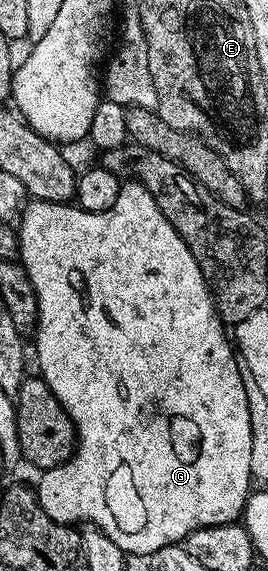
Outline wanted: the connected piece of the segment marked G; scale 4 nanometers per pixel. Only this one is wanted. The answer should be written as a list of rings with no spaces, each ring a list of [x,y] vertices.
[[[133,179],[127,180],[125,184],[123,184],[120,195],[111,209],[108,211],[100,211],[99,213],[89,213],[88,211],[78,208],[77,204],[74,203],[59,203],[56,201],[39,201],[34,199],[23,208],[22,216],[16,225],[16,230],[18,235],[18,257],[20,258],[21,265],[28,271],[28,279],[32,279],[32,287],[36,291],[36,299],[38,300],[38,327],[32,337],[32,340],[34,340],[34,349],[38,352],[39,370],[37,369],[37,372],[40,374],[42,380],[48,383],[52,395],[56,395],[56,399],[72,419],[76,430],[76,444],[72,456],[60,467],[52,467],[51,469],[45,470],[45,472],[39,476],[42,478],[39,479],[38,485],[36,484],[36,492],[38,494],[40,507],[44,507],[44,511],[48,511],[48,515],[52,519],[56,519],[56,523],[60,523],[61,525],[74,527],[79,524],[77,521],[86,521],[82,523],[99,529],[101,533],[108,535],[108,539],[112,539],[112,543],[116,543],[116,547],[120,547],[123,553],[127,555],[160,551],[160,547],[168,547],[169,545],[185,542],[186,537],[200,527],[235,524],[235,522],[243,516],[246,508],[246,499],[252,492],[252,478],[249,471],[249,467],[251,466],[252,430],[248,411],[248,395],[245,394],[244,379],[240,375],[240,369],[237,366],[235,346],[228,336],[227,326],[222,324],[222,319],[214,307],[214,299],[210,296],[210,288],[206,286],[204,275],[200,271],[196,259],[192,259],[192,251],[188,251],[184,239],[180,239],[180,235],[172,227],[172,223],[168,223],[168,219],[164,219],[160,207],[156,207],[156,199],[152,199],[152,195],[148,195],[146,188],[144,188],[140,182]]]

